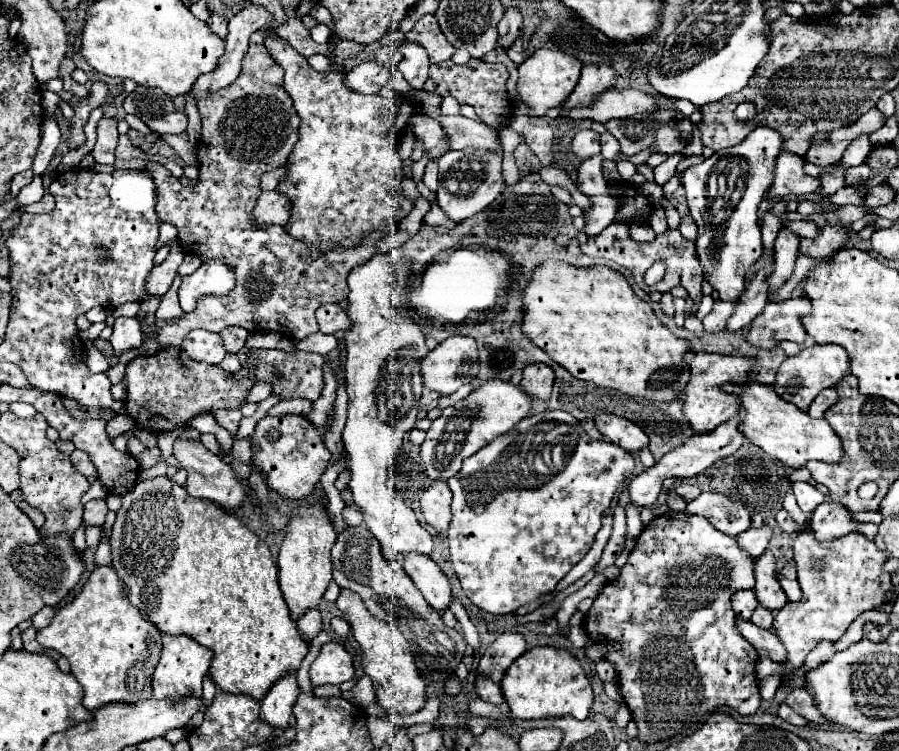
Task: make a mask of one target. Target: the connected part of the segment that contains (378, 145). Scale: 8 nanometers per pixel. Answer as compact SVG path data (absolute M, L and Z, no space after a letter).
M261 27L259 29L265 37L263 45L267 47L273 61L283 69L283 89L293 99L293 107L301 119L299 125L299 141L295 143L285 179L277 185L277 191L285 193L291 201L291 217L285 225L285 231L305 243L309 247L311 257L321 257L323 253L335 247L357 247L361 237L371 231L381 231L391 235L399 229L403 217L409 215L413 209L413 201L403 193L403 161L399 157L398 137L391 132L397 116L391 115L396 109L395 101L385 99L381 95L361 95L345 89L341 81L343 73L321 73L315 71L307 59L297 53L289 41L275 33L275 27Z

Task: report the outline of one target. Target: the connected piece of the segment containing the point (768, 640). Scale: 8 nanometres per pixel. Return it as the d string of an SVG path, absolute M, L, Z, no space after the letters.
M737 619L737 629L759 651L759 657L769 657L775 663L787 661L787 649L783 647L783 643L775 633L759 629L751 621L741 621L741 619Z

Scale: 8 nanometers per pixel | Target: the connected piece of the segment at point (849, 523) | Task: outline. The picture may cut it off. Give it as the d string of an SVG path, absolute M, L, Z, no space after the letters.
M839 501L819 505L811 515L811 529L815 531L815 537L819 541L829 541L829 537L841 537L853 531L863 533L867 539L873 539L877 535L875 523L855 521L847 507Z

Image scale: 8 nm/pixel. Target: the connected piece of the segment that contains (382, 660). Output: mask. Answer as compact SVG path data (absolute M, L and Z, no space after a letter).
M349 589L341 591L341 595L337 599L337 607L345 613L347 621L351 621L353 637L359 643L359 649L361 649L361 659L359 659L361 669L373 681L377 703L385 711L389 711L393 717L411 715L411 713L417 713L419 709L423 709L423 705L425 705L425 683L423 683L423 677L419 675L419 671L415 667L411 645L405 641L405 637L393 625L389 625L381 619L375 619L367 611L367 607L363 605L361 597L357 593L349 591Z

